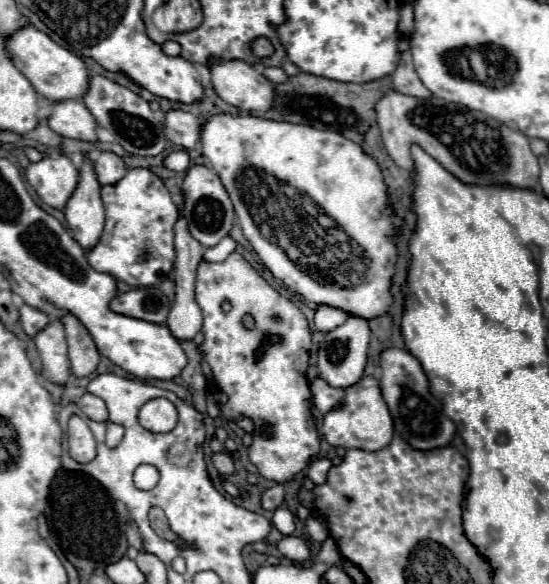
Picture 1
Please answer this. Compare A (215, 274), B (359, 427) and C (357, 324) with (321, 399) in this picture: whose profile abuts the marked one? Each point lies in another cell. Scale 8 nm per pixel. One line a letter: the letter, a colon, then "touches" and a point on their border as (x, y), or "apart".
A: touches (311, 397)
B: touches (337, 408)
C: touches (330, 384)

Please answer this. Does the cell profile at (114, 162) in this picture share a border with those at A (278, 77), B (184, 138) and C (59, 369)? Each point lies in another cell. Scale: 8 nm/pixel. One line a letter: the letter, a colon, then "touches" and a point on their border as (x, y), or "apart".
A: apart
B: apart
C: apart

